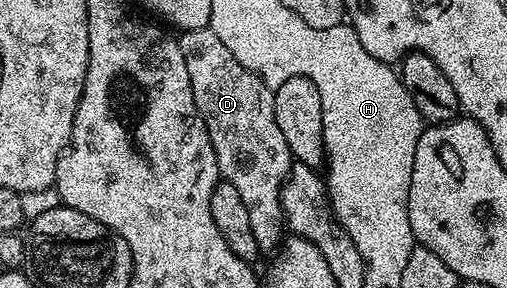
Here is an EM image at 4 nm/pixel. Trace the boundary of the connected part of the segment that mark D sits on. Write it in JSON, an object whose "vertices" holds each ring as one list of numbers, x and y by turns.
{"vertices":[[210,28,184,30,178,40,181,56,185,56,185,68,189,68,193,100,205,120,219,173,237,188,241,200,245,200,249,224,260,251,274,251,285,238,281,191,291,172,293,159,285,136,281,136,281,128,277,128,272,87,242,66]]}

